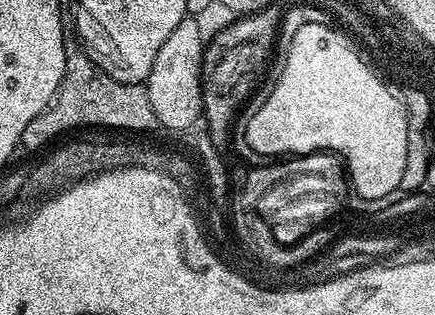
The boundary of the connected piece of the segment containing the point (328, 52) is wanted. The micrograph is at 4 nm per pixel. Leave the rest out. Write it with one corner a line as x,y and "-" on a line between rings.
307,26
306,32
298,35
298,44
296,46
288,46
288,58
286,64
282,68
279,83
270,92
270,96
260,108
258,108
249,120
246,126
246,134
244,138
252,138
252,146
256,146
256,150
344,150
344,154
348,154
348,162
352,162
352,174
356,174
356,186
360,186
360,190
364,190
364,194
368,194
368,198
373,198
376,202
376,194
384,197
384,190
388,190
395,195
400,190
400,185
396,182
396,178
402,178
404,169
406,168
406,155
404,154
404,113
398,112
398,99
390,96
390,85
381,75
367,65
365,55
358,52
352,54
353,39
346,34
332,34
324,31
324,26

